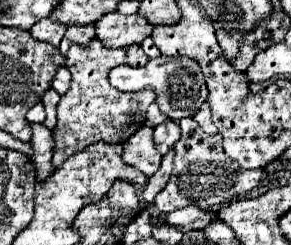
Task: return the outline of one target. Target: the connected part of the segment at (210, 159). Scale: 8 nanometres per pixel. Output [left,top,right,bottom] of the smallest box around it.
[152,118,262,214]

